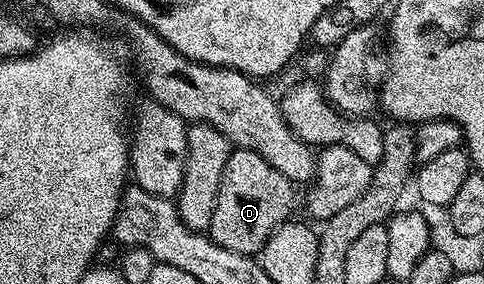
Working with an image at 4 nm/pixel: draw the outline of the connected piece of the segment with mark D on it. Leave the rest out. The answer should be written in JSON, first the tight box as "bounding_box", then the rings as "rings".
{"bounding_box":[209,149,295,254],"rings":[[[235,149],[229,163],[225,163],[225,171],[221,175],[221,187],[217,191],[217,207],[213,207],[213,223],[209,230],[211,240],[221,247],[238,253],[258,254],[263,244],[271,238],[271,232],[292,216],[291,204],[295,201],[293,182],[281,171],[269,167],[261,155],[253,155],[248,149]]]}

